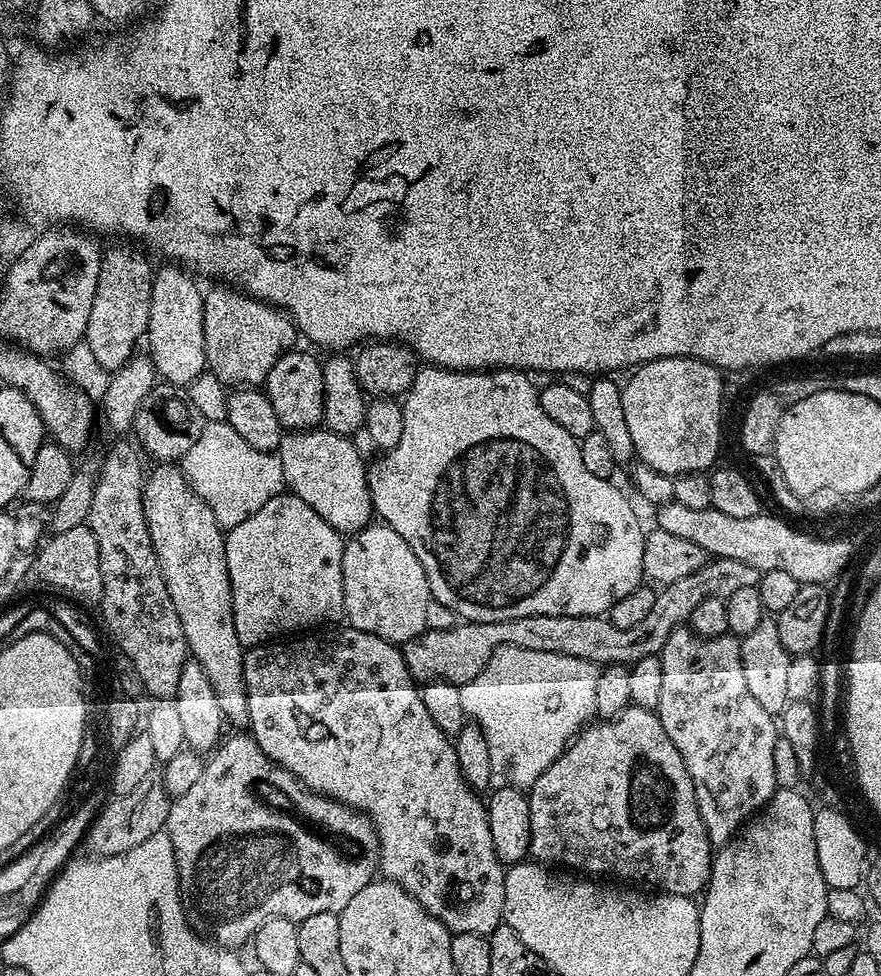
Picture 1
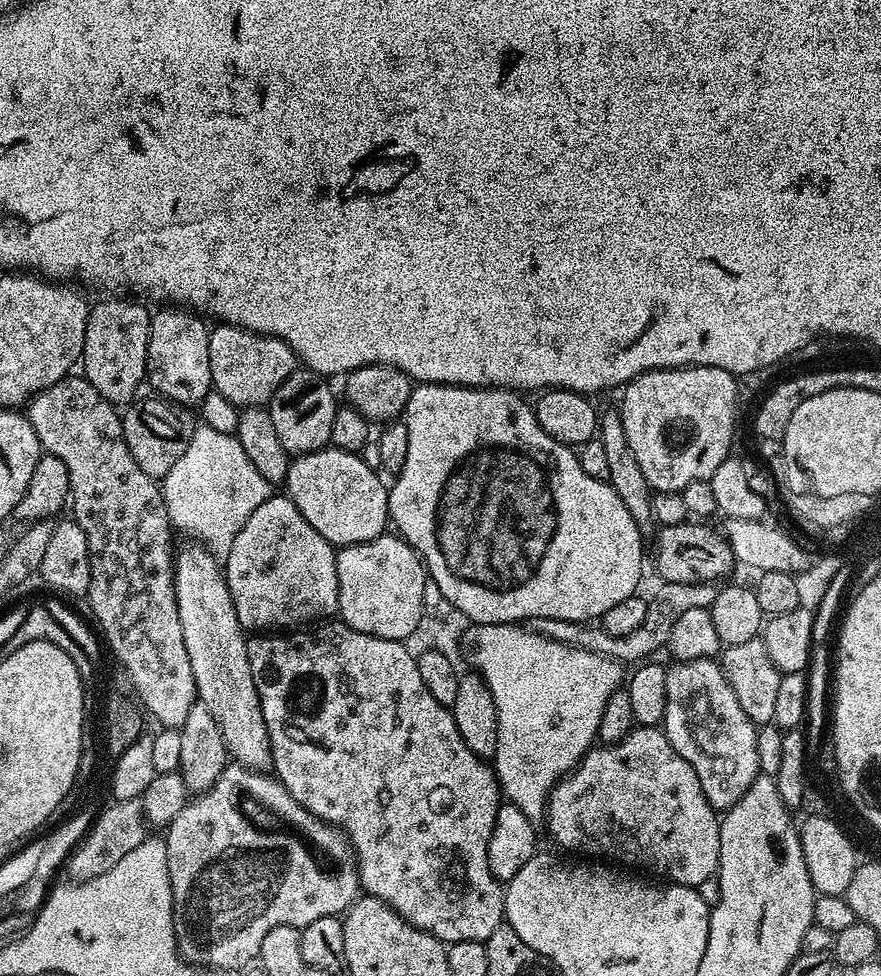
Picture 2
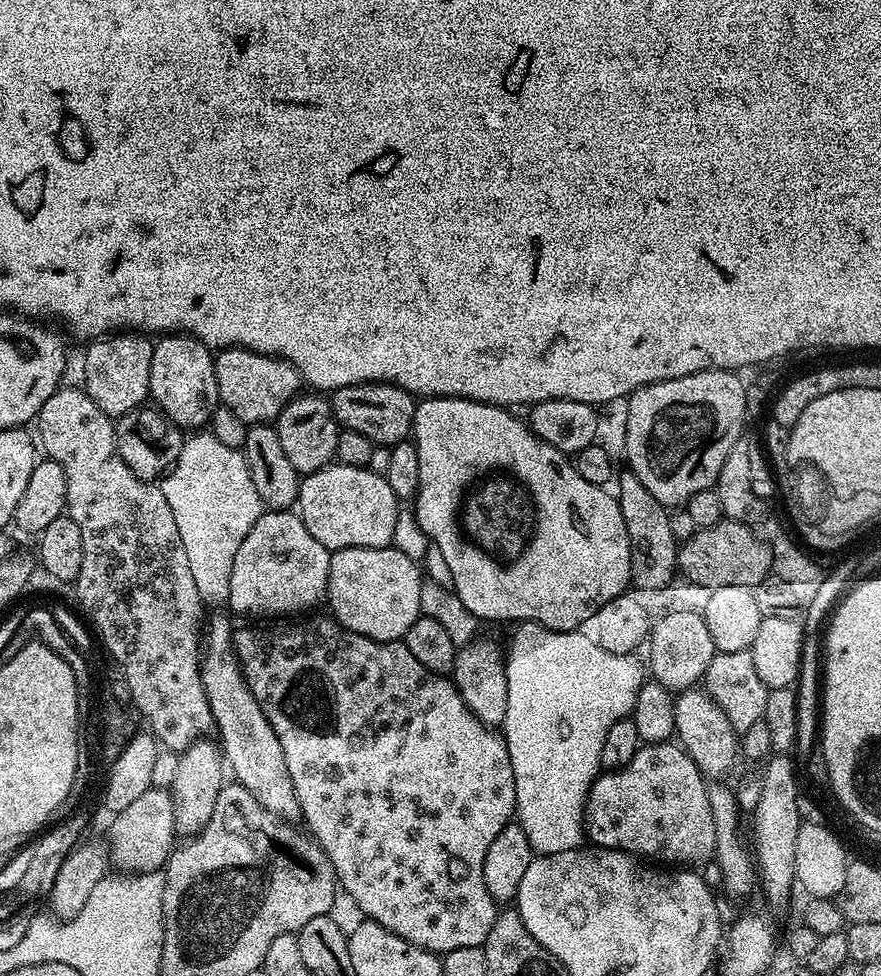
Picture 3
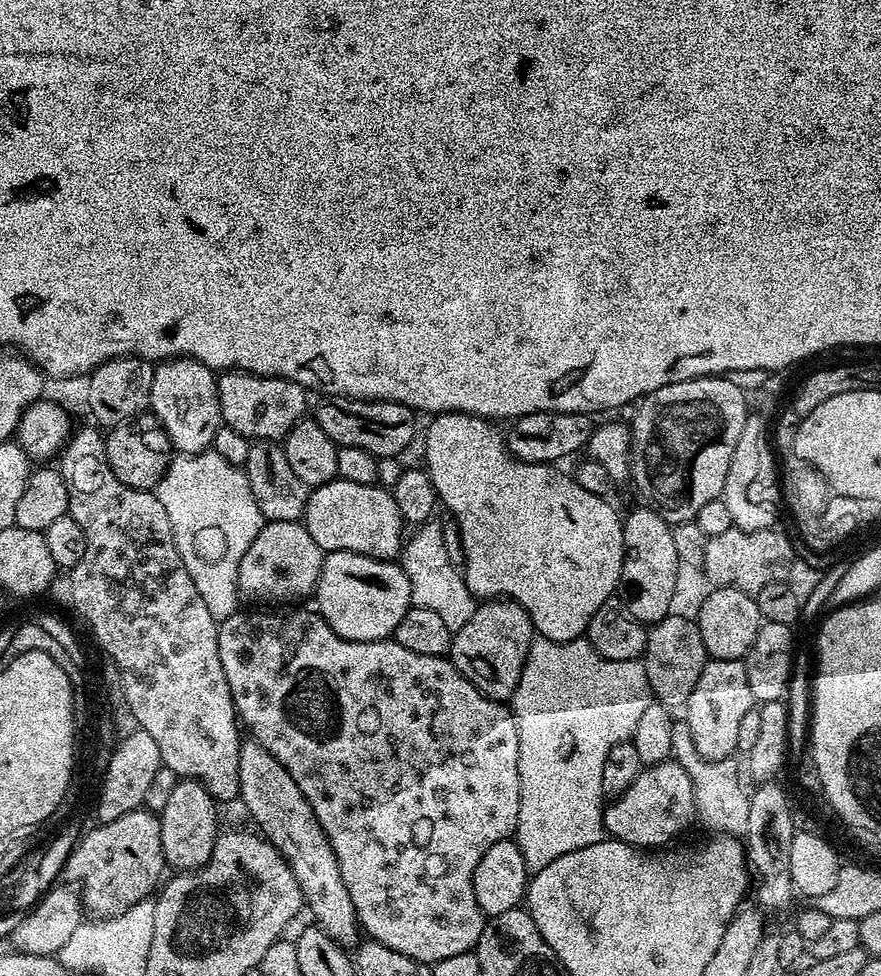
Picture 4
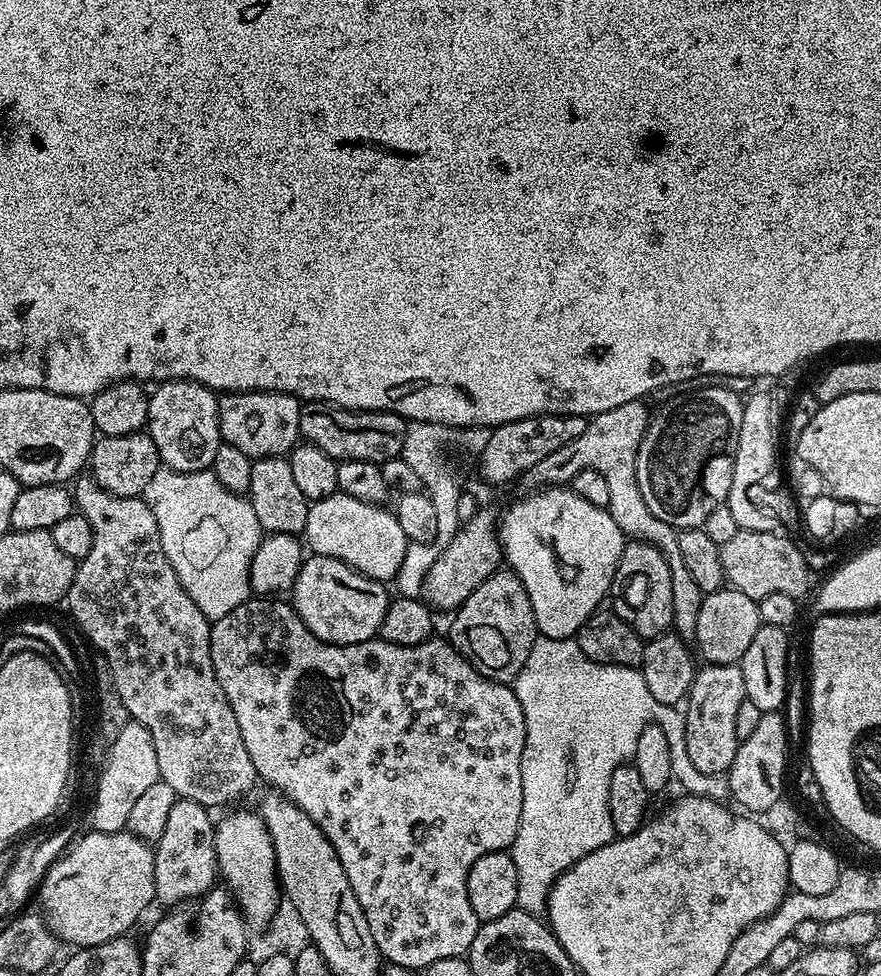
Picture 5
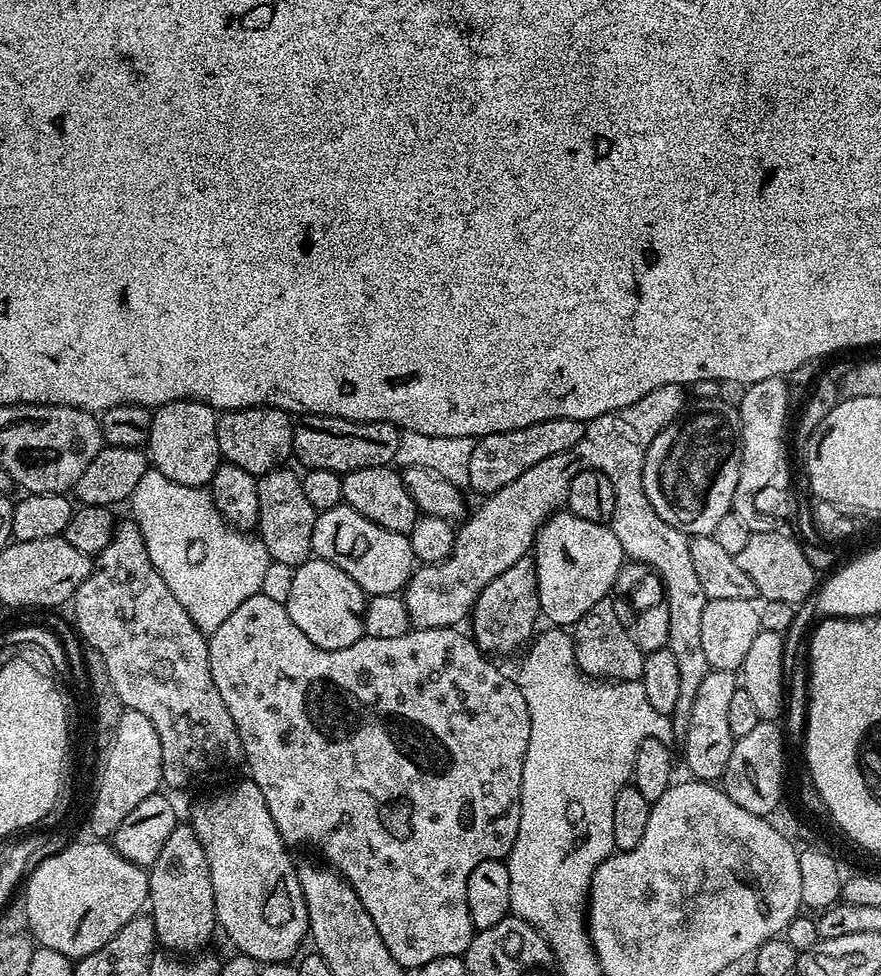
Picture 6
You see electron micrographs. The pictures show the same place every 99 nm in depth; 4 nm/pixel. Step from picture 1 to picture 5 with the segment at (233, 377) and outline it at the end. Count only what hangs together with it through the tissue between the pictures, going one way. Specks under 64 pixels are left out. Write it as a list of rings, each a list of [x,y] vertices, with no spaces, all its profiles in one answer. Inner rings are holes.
[[[229,392],[219,397],[221,441],[254,460],[271,456],[287,457],[301,439],[302,404],[285,392]]]

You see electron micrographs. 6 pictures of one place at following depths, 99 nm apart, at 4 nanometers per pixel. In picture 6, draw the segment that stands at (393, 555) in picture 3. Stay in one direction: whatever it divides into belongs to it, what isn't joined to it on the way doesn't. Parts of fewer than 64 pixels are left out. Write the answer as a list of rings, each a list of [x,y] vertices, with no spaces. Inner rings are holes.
[[[310,558],[305,564],[299,564],[291,576],[292,581],[288,584],[288,600],[286,599],[288,617],[290,622],[294,622],[294,626],[298,626],[298,630],[302,630],[302,634],[306,634],[306,638],[310,638],[310,642],[314,642],[314,646],[322,650],[342,650],[346,646],[354,646],[354,642],[362,639],[366,593],[360,589],[358,582],[354,582],[354,578],[350,578],[350,574],[338,570],[338,566],[330,562]]]

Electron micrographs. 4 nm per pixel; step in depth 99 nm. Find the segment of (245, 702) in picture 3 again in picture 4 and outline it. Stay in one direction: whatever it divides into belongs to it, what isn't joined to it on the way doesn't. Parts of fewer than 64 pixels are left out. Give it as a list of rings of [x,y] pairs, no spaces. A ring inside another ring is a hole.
[[[251,738],[245,739],[240,745],[238,782],[240,783],[239,803],[244,803],[245,810],[252,815],[253,822],[257,824],[255,827],[262,833],[263,839],[269,840],[282,854],[282,858],[288,862],[304,895],[307,911],[312,911],[312,916],[316,919],[313,921],[322,931],[330,934],[330,938],[334,938],[334,942],[343,946],[350,946],[352,943],[355,945],[361,939],[362,929],[356,918],[354,902],[350,902],[350,890],[346,890],[346,882],[342,882],[342,870],[338,870],[338,858],[314,814],[310,802],[306,802],[302,790],[298,790],[298,782],[294,782],[294,778],[290,778],[286,766],[282,766],[282,762],[278,762],[274,758],[274,754],[270,754],[261,744],[257,744]]]

